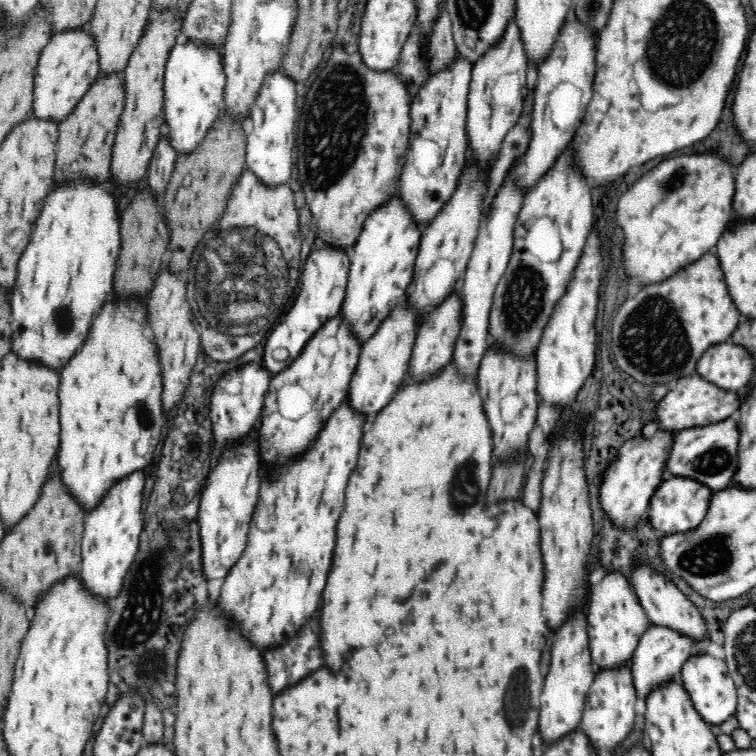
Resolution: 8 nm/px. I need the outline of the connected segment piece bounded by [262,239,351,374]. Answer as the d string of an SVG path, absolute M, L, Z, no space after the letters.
M316 240L316 245L302 261L300 291L292 309L286 314L272 334L267 338L264 348L263 363L270 373L279 373L286 368L293 358L303 349L313 332L327 319L343 308L350 270L349 250L339 244L329 244Z

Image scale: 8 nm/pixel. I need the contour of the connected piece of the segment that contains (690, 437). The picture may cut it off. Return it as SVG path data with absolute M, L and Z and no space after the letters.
M728 417L720 422L685 428L676 432L672 455L666 464L666 475L686 476L709 486L713 491L732 483L738 472L740 429L737 417Z

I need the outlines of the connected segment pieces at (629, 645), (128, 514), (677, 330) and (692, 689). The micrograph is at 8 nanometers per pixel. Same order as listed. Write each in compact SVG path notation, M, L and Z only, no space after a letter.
M618 569L601 572L590 586L588 597L589 602L586 606L588 611L588 641L590 641L591 655L596 668L614 668L614 666L628 662L634 655L639 638L651 624L646 609L640 604L640 599L635 593L631 581Z
M133 470L132 473L117 478L115 484L108 487L107 493L85 514L79 576L92 593L106 599L114 600L119 593L128 567L136 556L143 529L143 490L144 471Z
M713 250L708 251L700 260L684 265L671 277L648 286L644 285L637 294L620 305L612 324L612 352L614 363L622 372L630 374L648 387L664 382L673 384L679 378L696 371L698 359L708 347L730 340L742 320L742 315L728 291L718 258Z
M704 654L690 655L681 670L681 680L692 698L696 711L705 722L721 725L736 712L738 694L735 683L727 672L727 664L722 658Z

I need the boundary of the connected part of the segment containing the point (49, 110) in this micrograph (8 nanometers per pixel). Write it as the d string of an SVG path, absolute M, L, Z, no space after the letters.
M89 22L55 32L42 49L37 66L32 112L36 117L44 119L52 117L60 122L68 113L71 113L100 72L100 55Z

